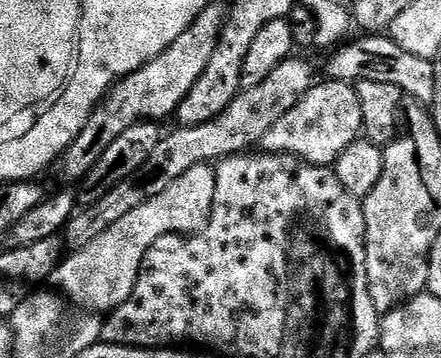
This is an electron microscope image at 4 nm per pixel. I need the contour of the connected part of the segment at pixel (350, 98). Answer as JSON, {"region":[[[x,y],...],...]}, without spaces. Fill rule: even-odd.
{"region":[[[348,80],[317,81],[301,96],[298,104],[282,116],[266,132],[263,149],[270,154],[293,154],[301,162],[315,166],[331,167],[338,155],[357,138],[361,137],[362,106],[355,85]]]}

